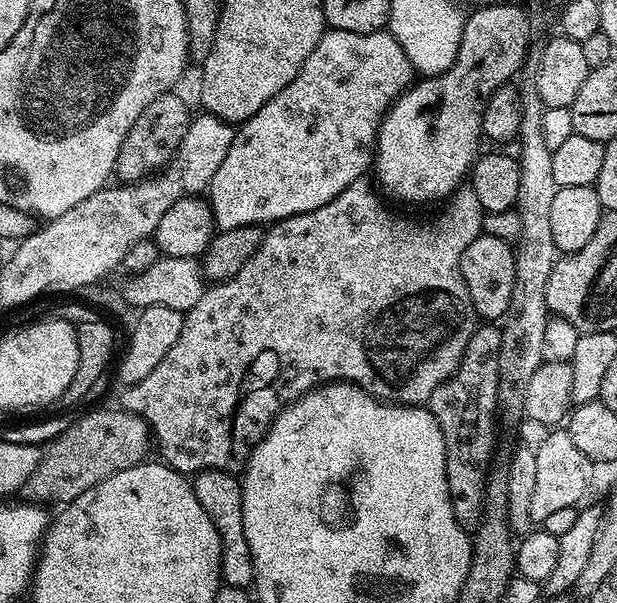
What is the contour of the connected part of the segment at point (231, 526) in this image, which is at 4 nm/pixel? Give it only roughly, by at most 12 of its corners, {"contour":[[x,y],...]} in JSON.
{"contour":[[199,471],[195,497],[221,542],[221,581],[253,587],[242,480]]}

